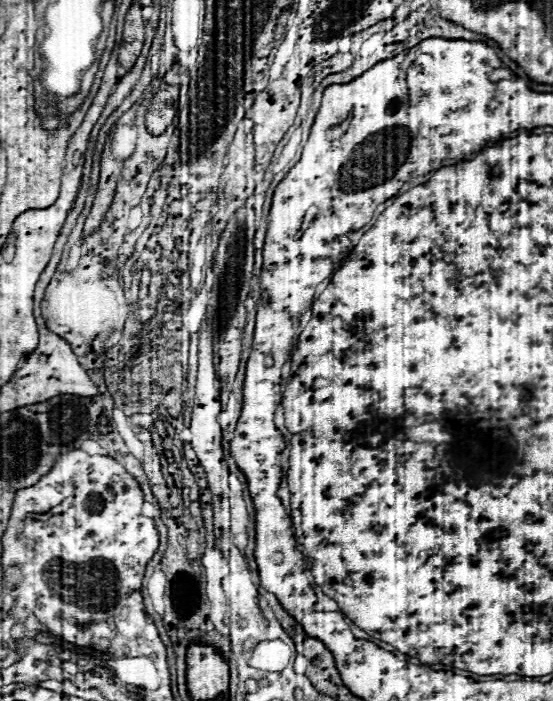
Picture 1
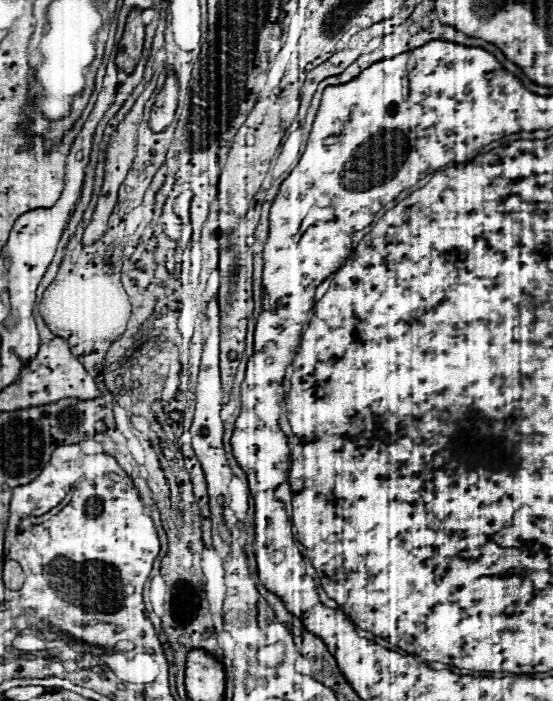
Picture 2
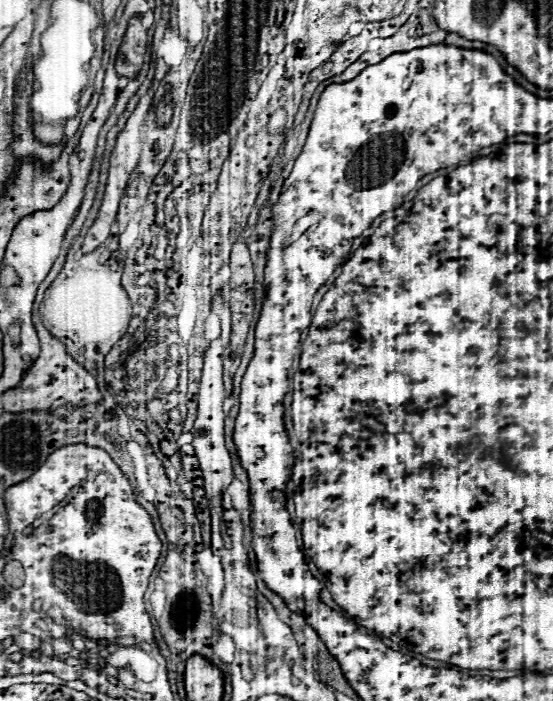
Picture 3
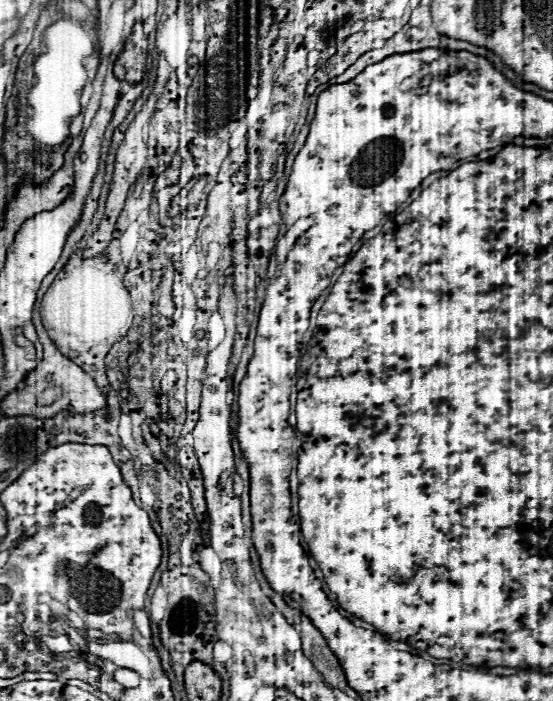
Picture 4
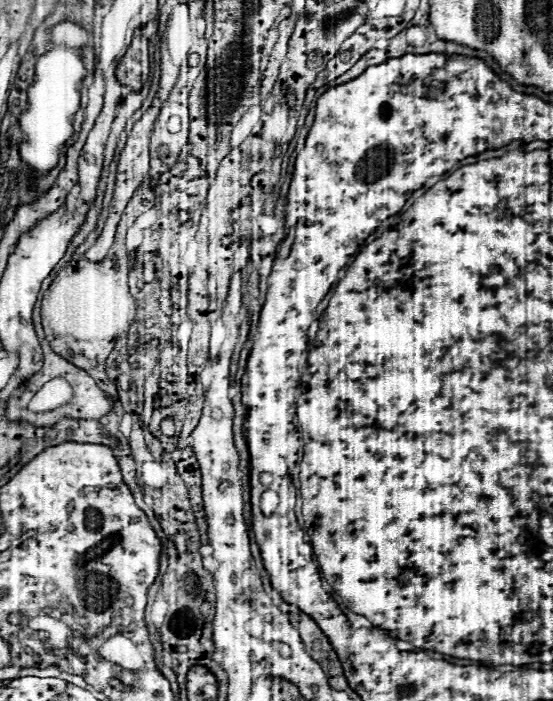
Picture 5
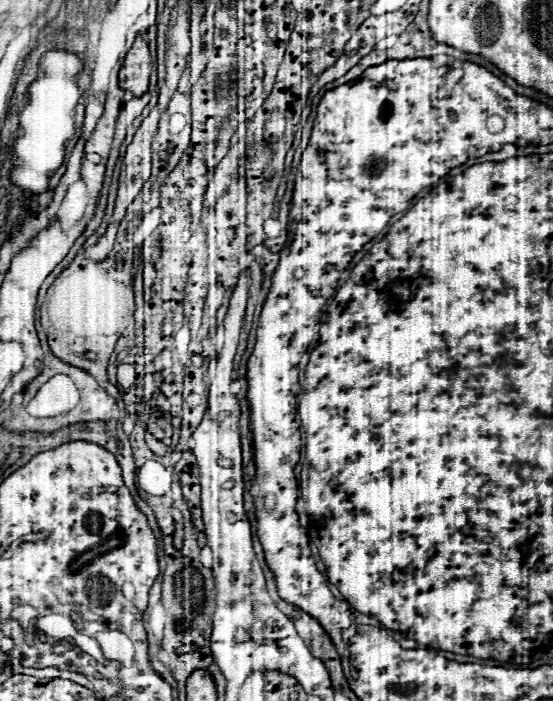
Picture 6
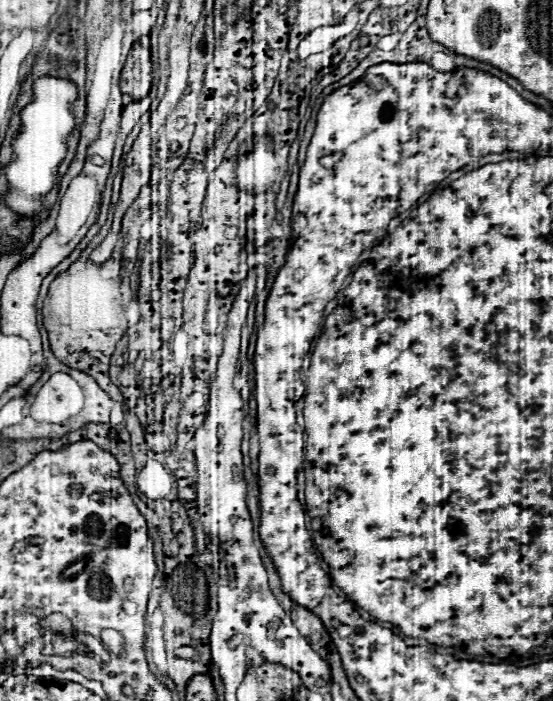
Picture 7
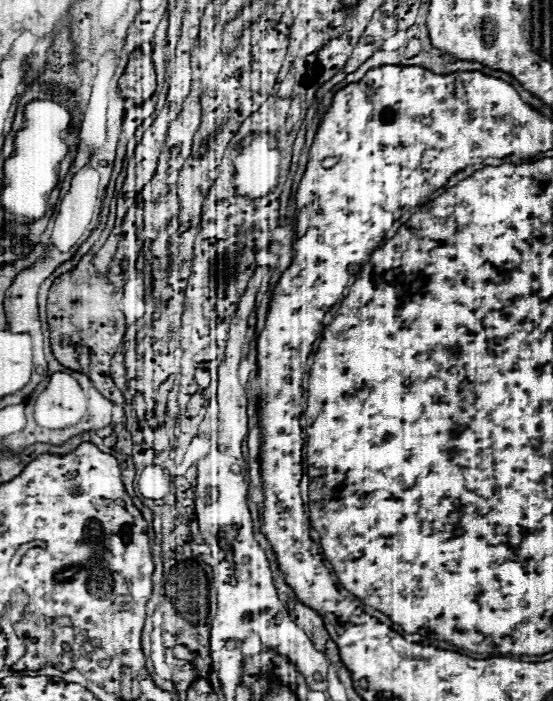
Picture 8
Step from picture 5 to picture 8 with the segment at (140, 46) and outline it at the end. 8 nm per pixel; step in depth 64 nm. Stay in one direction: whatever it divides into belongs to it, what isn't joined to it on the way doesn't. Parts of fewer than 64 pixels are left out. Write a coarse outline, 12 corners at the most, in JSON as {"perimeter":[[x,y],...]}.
{"perimeter":[[134,50],[120,78],[122,98],[146,102],[156,90],[150,56]]}

